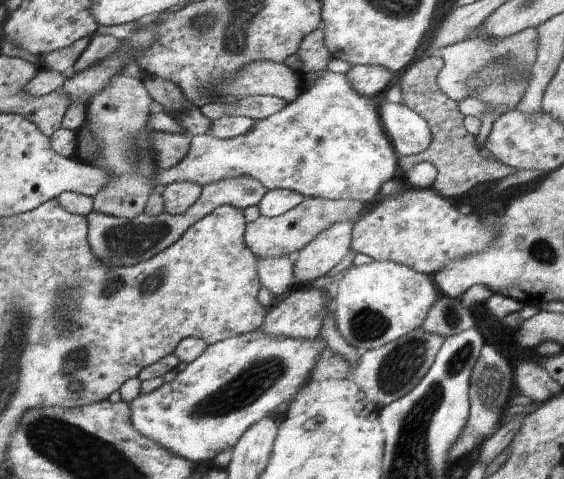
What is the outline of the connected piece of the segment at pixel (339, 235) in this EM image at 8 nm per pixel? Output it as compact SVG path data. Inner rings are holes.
M341 221L316 236L314 241L296 253L293 265L295 283L308 284L324 277L351 250L353 223Z

